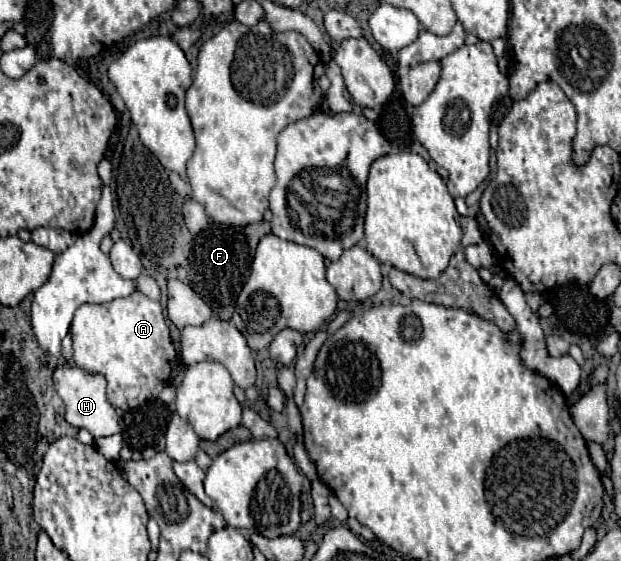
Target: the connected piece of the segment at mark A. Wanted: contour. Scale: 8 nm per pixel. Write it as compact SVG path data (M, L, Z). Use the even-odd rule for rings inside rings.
M133 293L125 299L113 299L109 303L87 303L75 311L71 323L71 337L73 337L73 363L87 373L103 375L107 381L107 399L113 407L129 411L145 401L157 397L161 389L169 383L171 369L177 361L177 351L171 343L169 327L165 323L161 303L151 301L143 293Z

